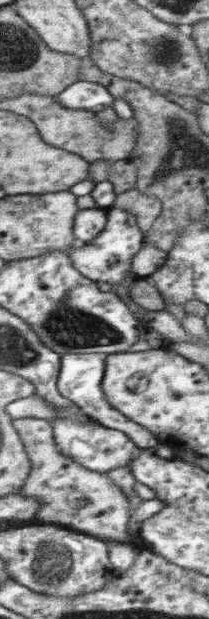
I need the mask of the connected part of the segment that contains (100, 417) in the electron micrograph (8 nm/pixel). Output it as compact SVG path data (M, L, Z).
M69 354L63 356L63 365L61 367L61 375L59 378L59 391L62 396L74 401L81 409L84 409L88 416L93 420L97 420L102 426L110 429L126 433L129 435L138 447L148 449L148 447L156 447L162 441L152 431L146 427L130 420L127 415L114 408L108 402L107 396L103 392L104 379L106 372L106 359L108 354Z

